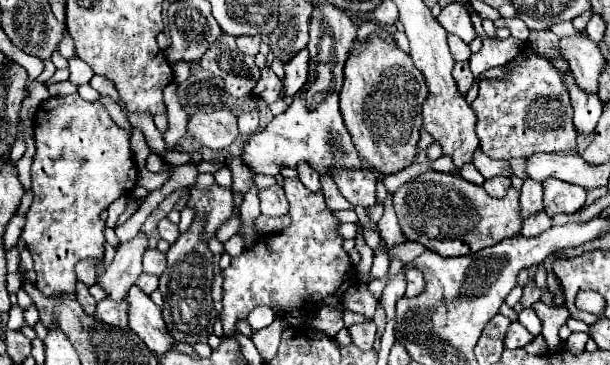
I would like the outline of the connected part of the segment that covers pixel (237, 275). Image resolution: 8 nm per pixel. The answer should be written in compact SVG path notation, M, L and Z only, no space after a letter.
M284 178L284 192L286 192L286 198L290 202L290 212L288 214L292 218L292 224L282 232L260 236L254 246L246 248L240 256L232 258L230 266L224 270L224 286L222 286L222 290L224 290L224 294L222 294L224 308L220 312L220 320L224 324L224 334L226 336L236 334L238 320L246 318L248 312L256 306L262 306L262 304L270 306L278 314L300 310L308 304L314 304L314 306L324 306L324 304L340 306L344 292L356 284L356 270L354 270L354 266L348 258L348 252L342 248L344 238L338 234L340 220L326 206L322 190L312 192L300 180Z

